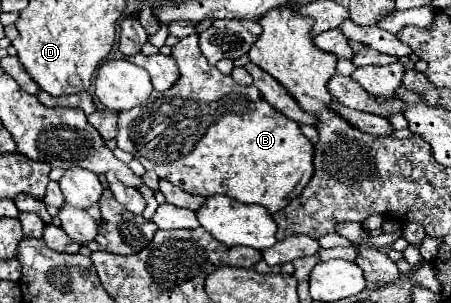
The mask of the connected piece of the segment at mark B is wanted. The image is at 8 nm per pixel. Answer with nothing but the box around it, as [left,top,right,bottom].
[118,35,314,213]

